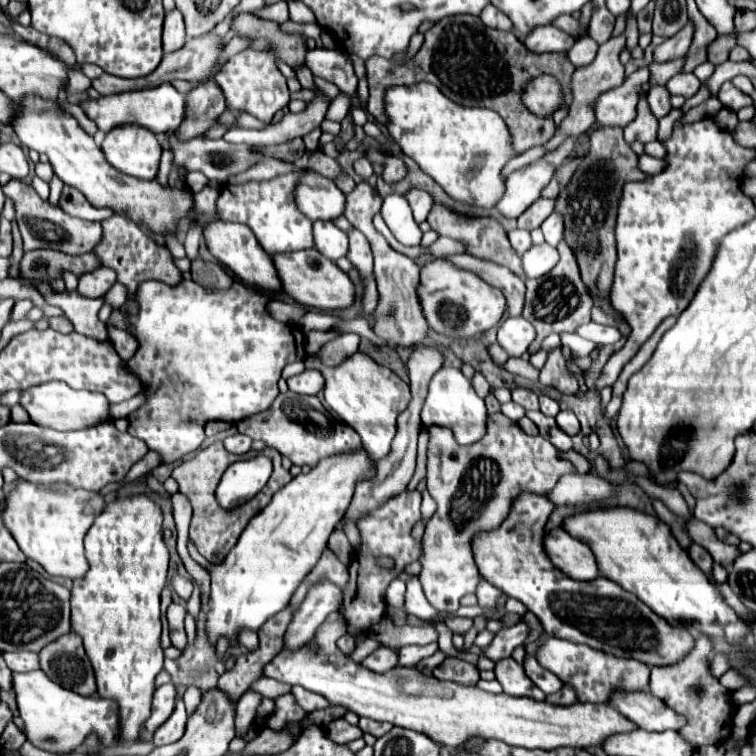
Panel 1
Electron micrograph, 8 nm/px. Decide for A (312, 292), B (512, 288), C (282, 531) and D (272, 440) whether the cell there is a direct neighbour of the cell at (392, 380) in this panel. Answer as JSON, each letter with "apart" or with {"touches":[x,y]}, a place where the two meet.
{"A":"apart","B":"apart","C":{"touches":[367,454]},"D":{"touches":[343,421]}}

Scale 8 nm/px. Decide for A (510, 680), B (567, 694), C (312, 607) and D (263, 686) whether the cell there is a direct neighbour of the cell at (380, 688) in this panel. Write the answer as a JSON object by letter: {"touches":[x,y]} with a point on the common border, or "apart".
{"A":{"touches":[522,696]},"B":{"touches":[559,705]},"C":{"touches":[324,621]},"D":{"touches":[277,680]}}

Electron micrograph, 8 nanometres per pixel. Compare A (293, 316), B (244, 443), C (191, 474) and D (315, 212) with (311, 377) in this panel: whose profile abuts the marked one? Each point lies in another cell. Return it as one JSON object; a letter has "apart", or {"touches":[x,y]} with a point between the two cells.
{"A":"apart","B":"apart","C":"apart","D":"apart"}

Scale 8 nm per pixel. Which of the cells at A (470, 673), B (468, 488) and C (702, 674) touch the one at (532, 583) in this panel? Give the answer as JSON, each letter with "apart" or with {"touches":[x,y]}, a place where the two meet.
{"A":"apart","B":{"touches":[499,526]},"C":{"touches":[679,660]}}

